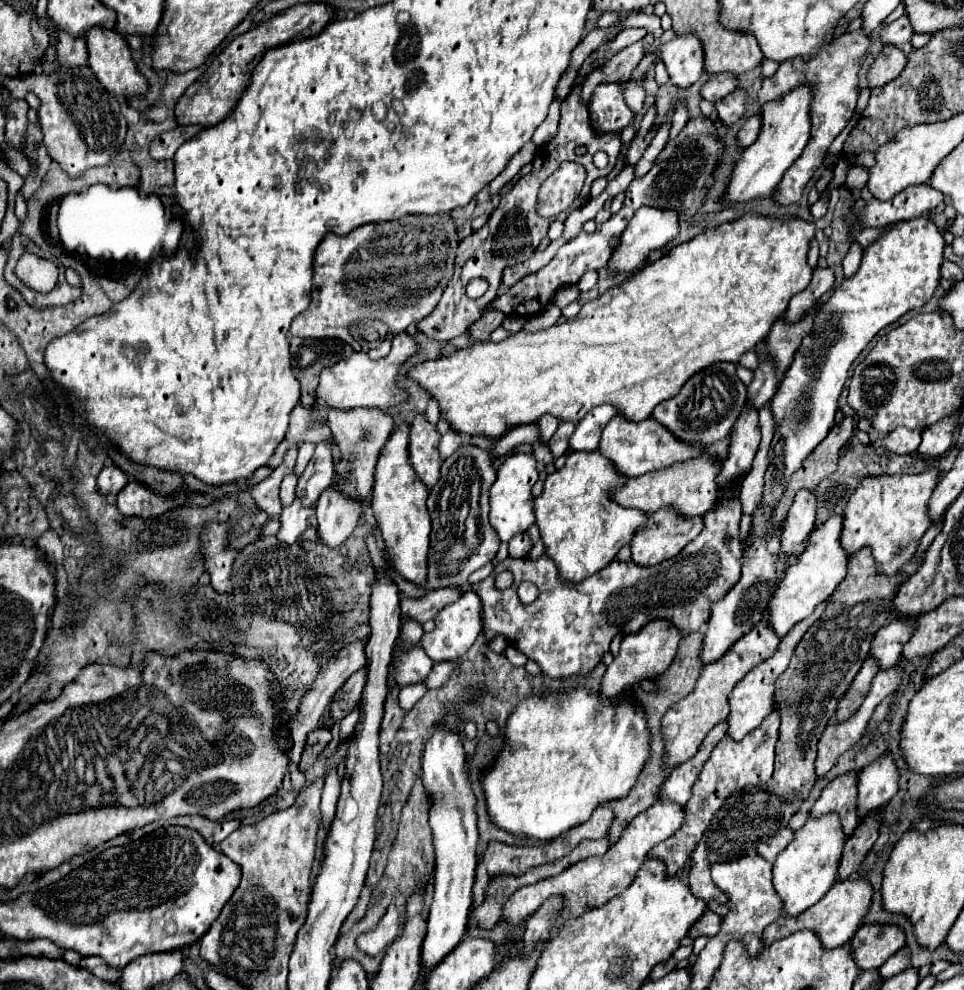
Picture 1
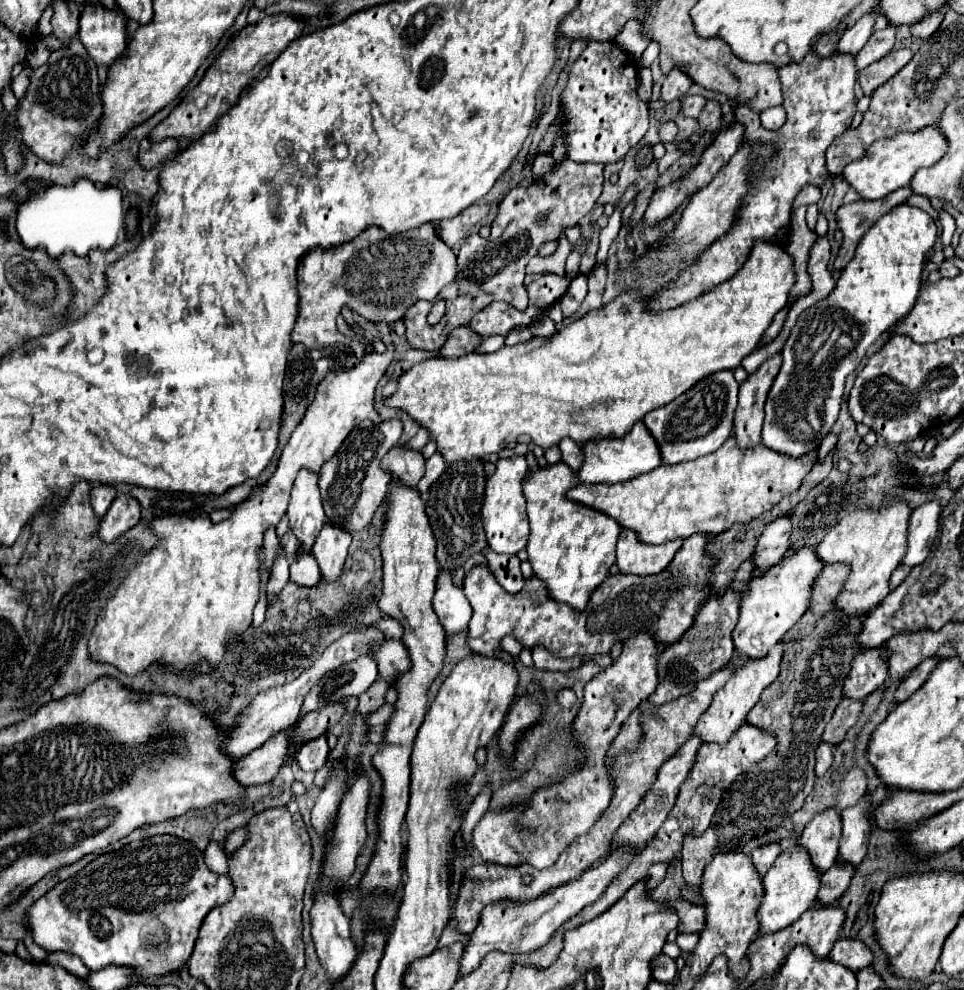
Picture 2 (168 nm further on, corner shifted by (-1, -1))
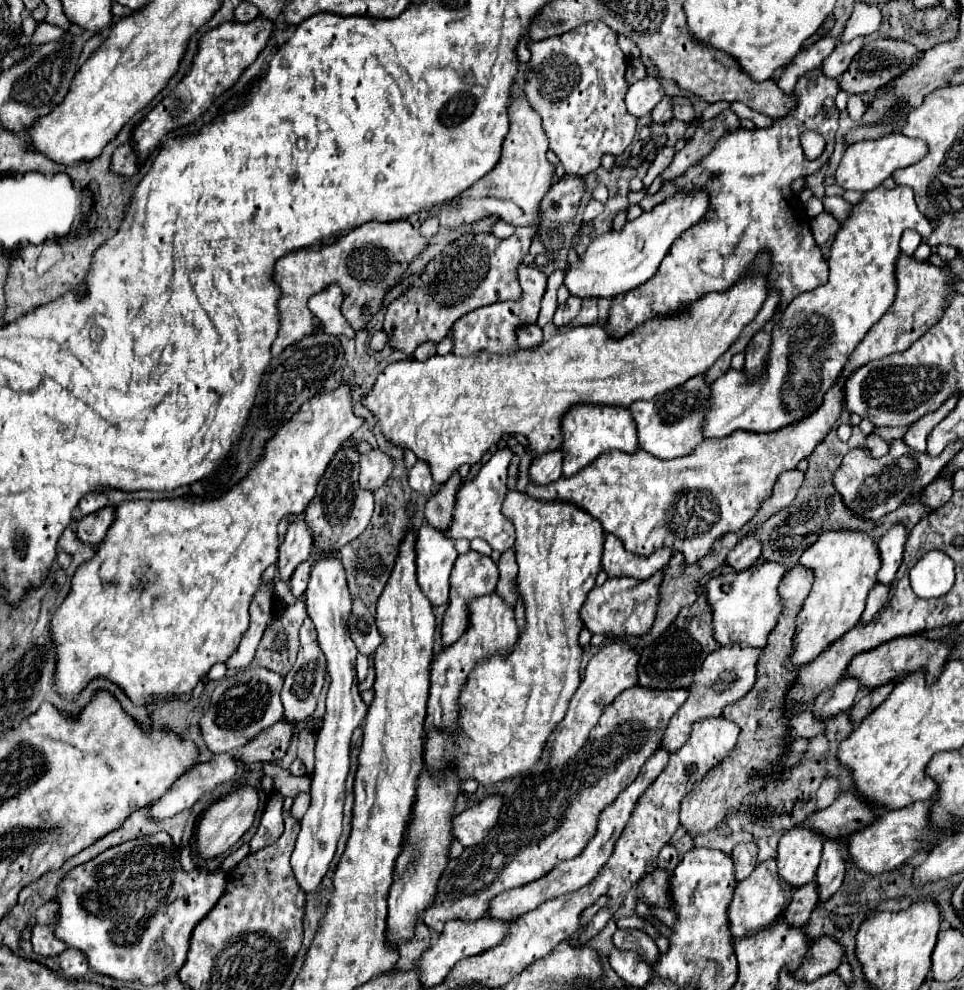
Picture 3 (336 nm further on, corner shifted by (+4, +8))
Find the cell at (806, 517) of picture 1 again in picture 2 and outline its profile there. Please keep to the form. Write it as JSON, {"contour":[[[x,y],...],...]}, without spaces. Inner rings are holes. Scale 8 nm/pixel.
{"contour":[[[782,516],[772,520],[772,524],[768,524],[764,532],[758,536],[758,544],[752,554],[756,570],[766,572],[768,568],[772,568],[772,564],[778,564],[788,548],[790,548],[790,524],[788,516]]]}

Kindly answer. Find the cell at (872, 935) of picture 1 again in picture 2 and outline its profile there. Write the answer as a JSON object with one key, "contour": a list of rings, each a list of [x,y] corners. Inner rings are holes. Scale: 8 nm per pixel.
{"contour":[[[836,940],[832,952],[828,954],[828,958],[836,964],[846,966],[848,970],[856,972],[860,968],[866,968],[872,962],[872,952],[868,952],[868,948],[864,948],[864,944],[860,944],[860,940]]]}

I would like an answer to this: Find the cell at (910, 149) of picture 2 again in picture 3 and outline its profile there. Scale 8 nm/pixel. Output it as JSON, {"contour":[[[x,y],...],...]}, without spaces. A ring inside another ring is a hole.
{"contour":[[[901,131],[885,135],[883,139],[873,139],[873,141],[859,141],[855,145],[849,145],[839,167],[835,173],[837,183],[849,191],[871,191],[875,187],[879,187],[887,177],[891,177],[897,169],[901,167],[909,167],[915,161],[923,159],[923,155],[927,155],[927,143],[923,143],[921,139],[911,139],[907,135],[903,135]]]}

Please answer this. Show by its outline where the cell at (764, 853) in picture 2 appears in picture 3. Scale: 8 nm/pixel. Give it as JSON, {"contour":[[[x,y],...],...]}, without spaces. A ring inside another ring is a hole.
{"contour":[[[749,841],[749,843],[741,843],[733,849],[733,859],[735,859],[735,877],[737,881],[743,881],[751,875],[751,871],[757,865],[757,843]]]}

